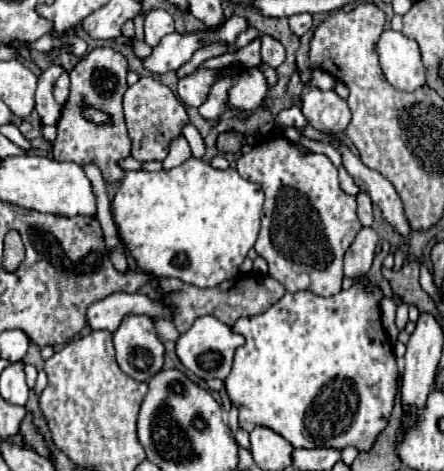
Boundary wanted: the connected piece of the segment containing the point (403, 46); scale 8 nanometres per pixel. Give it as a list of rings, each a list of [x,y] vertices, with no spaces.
[[[388,29],[380,35],[376,49],[380,55],[380,67],[390,85],[402,91],[414,91],[424,85],[426,71],[414,39],[408,39],[400,31]]]

